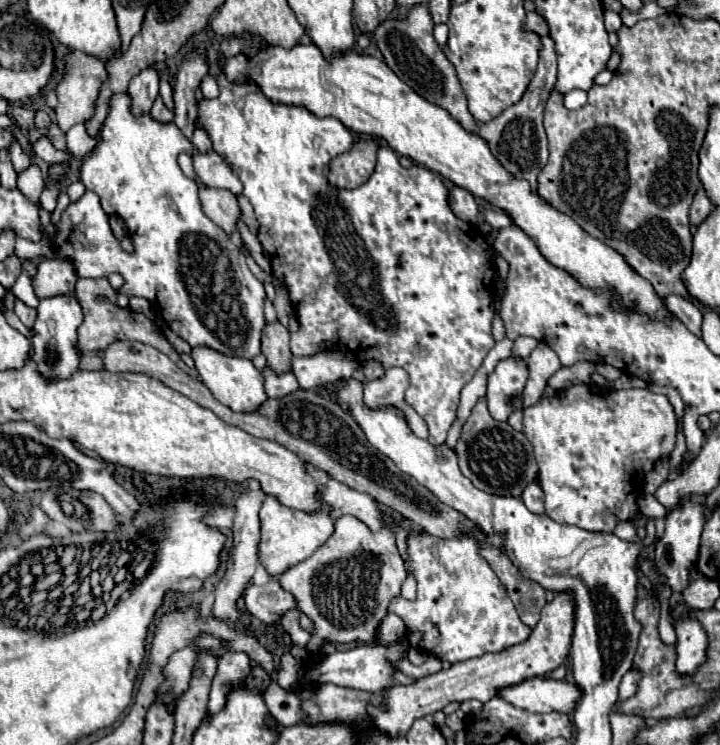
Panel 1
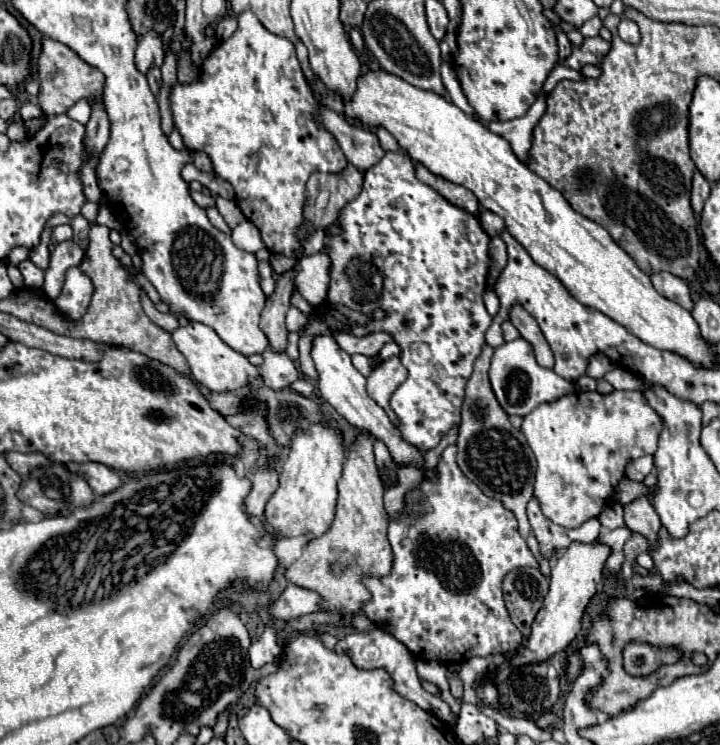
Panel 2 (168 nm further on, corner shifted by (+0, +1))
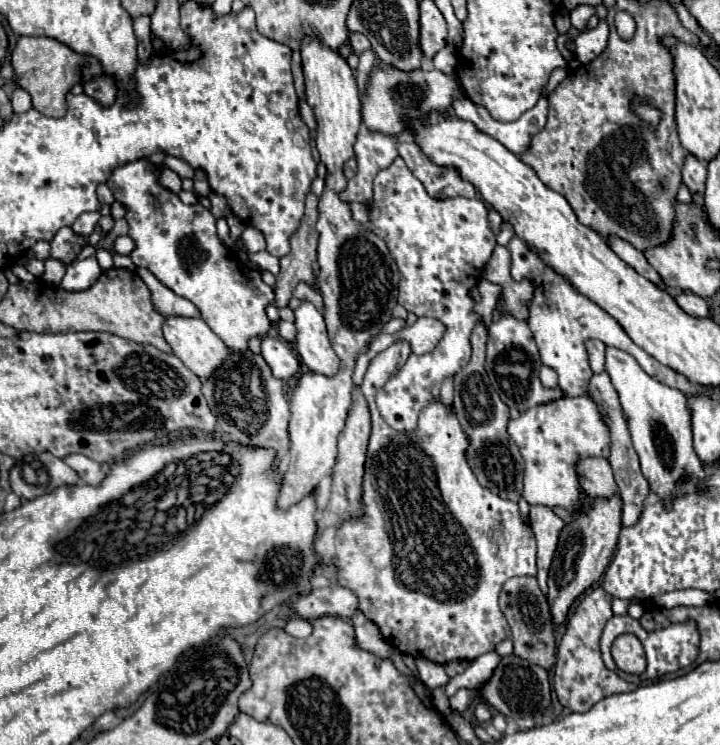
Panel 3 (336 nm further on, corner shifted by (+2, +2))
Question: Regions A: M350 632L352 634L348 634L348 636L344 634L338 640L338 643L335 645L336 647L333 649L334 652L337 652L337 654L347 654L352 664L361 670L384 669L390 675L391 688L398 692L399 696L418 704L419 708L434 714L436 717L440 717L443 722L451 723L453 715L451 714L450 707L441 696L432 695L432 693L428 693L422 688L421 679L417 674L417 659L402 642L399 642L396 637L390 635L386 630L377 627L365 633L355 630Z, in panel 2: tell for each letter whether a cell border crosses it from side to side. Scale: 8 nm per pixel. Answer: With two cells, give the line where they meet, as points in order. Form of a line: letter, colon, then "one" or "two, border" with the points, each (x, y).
A: one

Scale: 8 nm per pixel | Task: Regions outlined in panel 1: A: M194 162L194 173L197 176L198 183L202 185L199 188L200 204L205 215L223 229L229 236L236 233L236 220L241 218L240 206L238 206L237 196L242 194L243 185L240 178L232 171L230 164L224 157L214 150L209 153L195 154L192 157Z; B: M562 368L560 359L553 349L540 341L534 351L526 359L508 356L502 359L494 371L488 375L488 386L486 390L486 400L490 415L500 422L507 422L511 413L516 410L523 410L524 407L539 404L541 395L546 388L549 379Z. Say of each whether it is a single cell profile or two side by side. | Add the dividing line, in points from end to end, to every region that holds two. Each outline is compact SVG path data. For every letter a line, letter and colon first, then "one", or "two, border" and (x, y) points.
A: two, border (201, 186), (226, 189), (236, 196)
B: two, border (525, 359), (528, 378), (522, 390), (522, 404), (524, 406)

